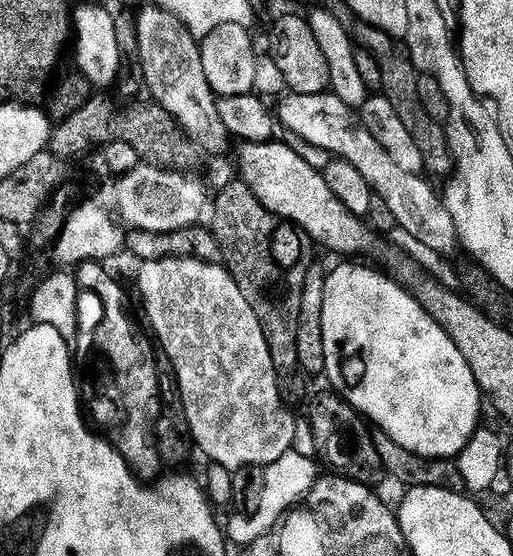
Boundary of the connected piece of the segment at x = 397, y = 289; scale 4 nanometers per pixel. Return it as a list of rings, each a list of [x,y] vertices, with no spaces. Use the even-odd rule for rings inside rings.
[[[343,262],[340,268],[326,273],[325,306],[321,314],[321,326],[325,338],[325,366],[327,367],[325,380],[332,384],[328,385],[342,396],[360,416],[370,421],[378,431],[389,434],[389,438],[393,438],[393,442],[397,442],[397,446],[405,446],[405,450],[418,456],[424,456],[427,460],[458,458],[480,427],[479,407],[485,404],[485,397],[479,390],[477,378],[473,378],[473,370],[469,370],[469,362],[465,362],[465,354],[461,354],[461,350],[457,350],[453,338],[449,338],[449,334],[445,334],[445,330],[441,330],[439,323],[422,308],[408,289],[392,279],[390,275],[382,276],[381,273],[374,272],[371,268],[362,268],[359,264],[362,263]]]

